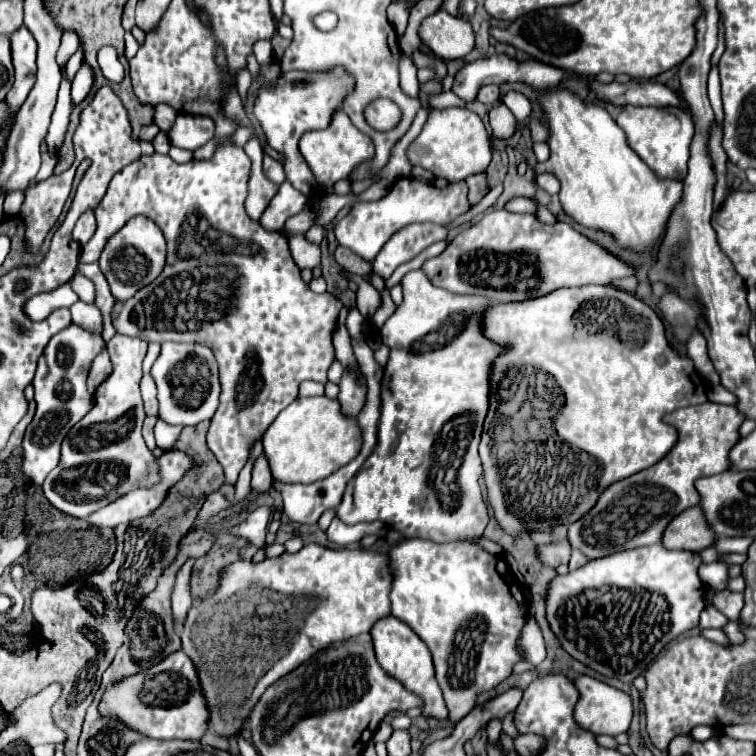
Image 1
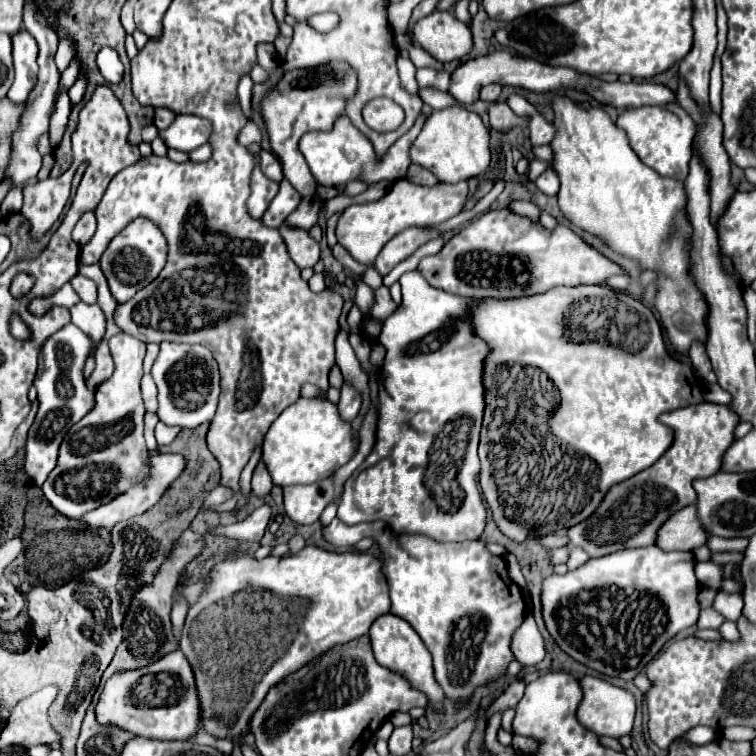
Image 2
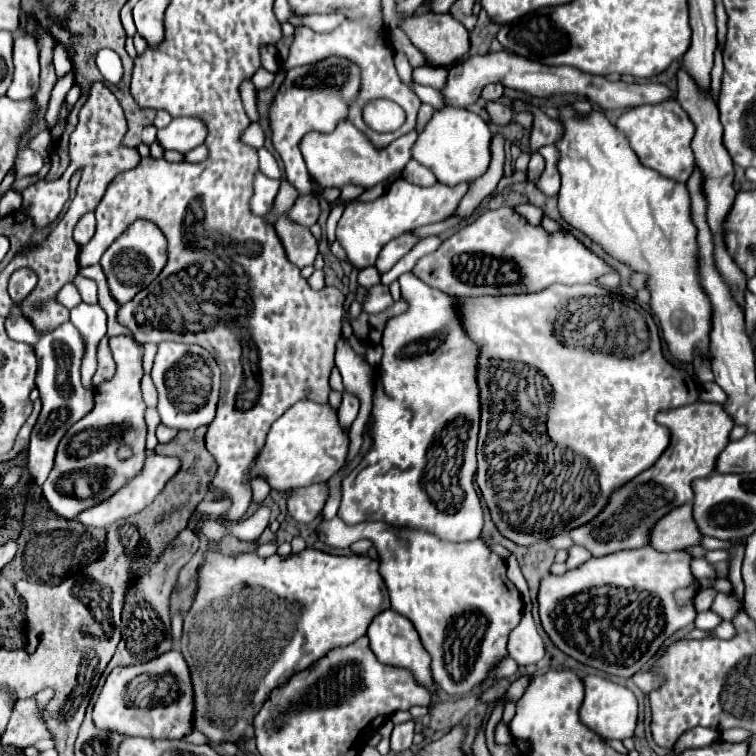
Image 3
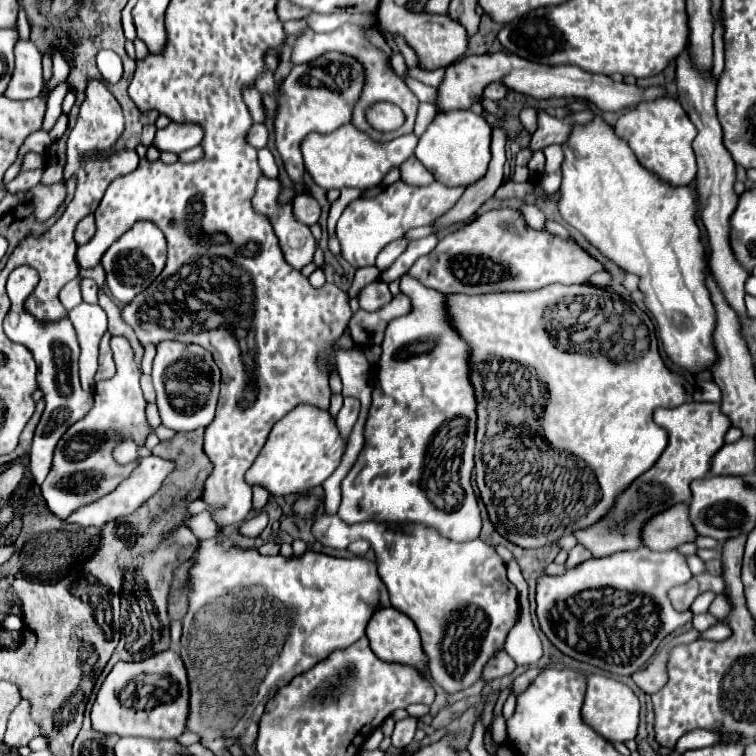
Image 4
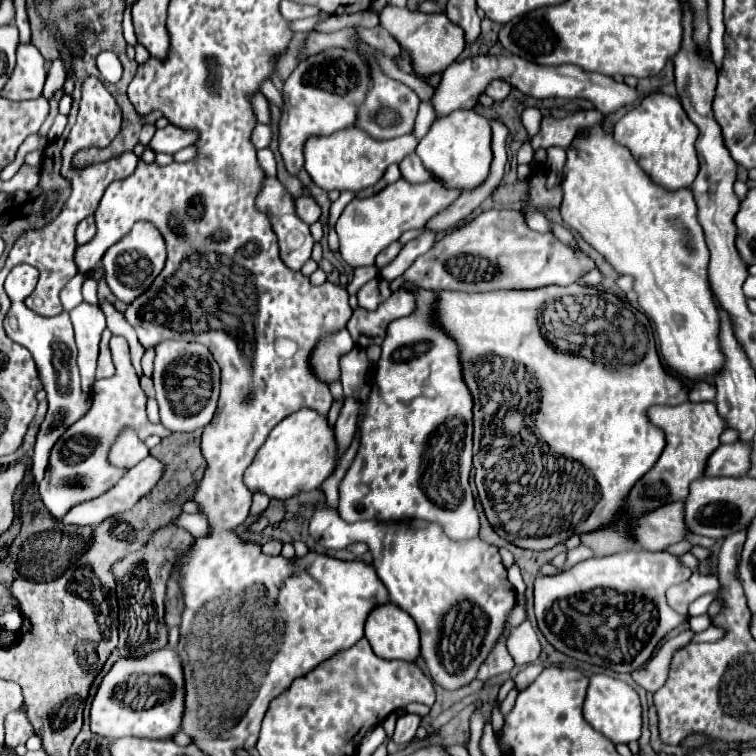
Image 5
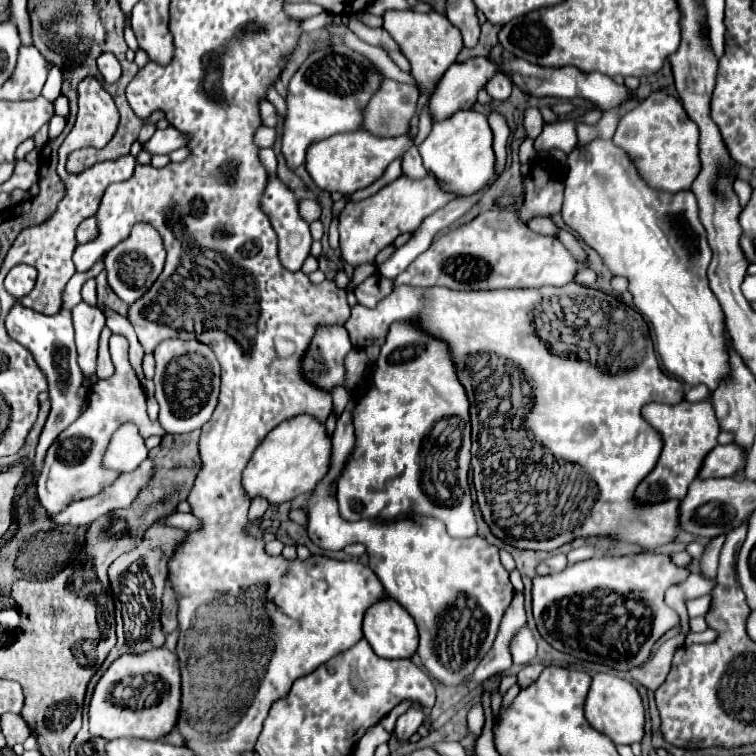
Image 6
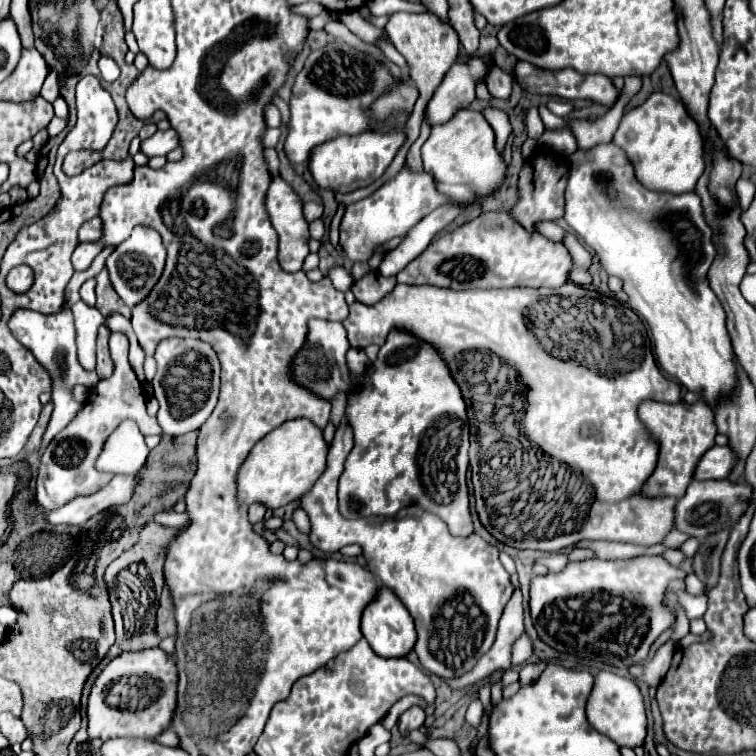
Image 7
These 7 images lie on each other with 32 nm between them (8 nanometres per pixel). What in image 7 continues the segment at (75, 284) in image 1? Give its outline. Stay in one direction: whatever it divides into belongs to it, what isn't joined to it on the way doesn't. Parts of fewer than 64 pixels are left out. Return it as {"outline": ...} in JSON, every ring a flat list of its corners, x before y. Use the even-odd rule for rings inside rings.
{"outline":[[86,280,80,288,80,298,88,304,88,306,94,306,96,302,96,294,94,294,94,288,96,288,96,280]]}

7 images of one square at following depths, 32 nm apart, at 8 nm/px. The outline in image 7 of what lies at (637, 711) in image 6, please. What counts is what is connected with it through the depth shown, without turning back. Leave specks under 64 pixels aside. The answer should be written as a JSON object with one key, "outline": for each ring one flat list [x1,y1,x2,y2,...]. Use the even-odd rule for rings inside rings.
{"outline":[[600,672,594,678,594,688,590,692,588,704,586,704,586,718,588,722,604,736,614,740,618,746,642,746,646,738,646,708,642,694,638,686,612,672]]}

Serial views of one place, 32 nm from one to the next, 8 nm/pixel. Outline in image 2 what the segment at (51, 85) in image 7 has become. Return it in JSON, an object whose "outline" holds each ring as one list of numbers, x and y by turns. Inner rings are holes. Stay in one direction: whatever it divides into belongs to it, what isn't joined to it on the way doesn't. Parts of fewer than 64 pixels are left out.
{"outline":[[64,36,60,40,58,52,56,52,56,66,60,72,64,72,68,68,68,62,72,60,74,52,76,52,76,44,72,44,72,36]]}

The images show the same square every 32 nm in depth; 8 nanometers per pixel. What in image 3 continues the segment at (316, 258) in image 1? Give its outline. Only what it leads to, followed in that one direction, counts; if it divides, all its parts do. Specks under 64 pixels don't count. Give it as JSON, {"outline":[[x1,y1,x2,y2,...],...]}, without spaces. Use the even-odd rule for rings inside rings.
{"outline":[[282,216,276,224,276,232,278,232,278,236,286,248,288,260,292,264,296,264,298,268,314,264,314,260,318,256,318,242,310,234,308,228,290,222,288,216]]}

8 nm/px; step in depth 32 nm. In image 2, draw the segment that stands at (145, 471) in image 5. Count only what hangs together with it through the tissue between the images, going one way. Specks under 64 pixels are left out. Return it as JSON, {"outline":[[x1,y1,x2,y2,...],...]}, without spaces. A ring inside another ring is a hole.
{"outline":[[158,454,158,456,152,456,150,460,150,476,148,480,132,486,128,492,116,496,112,502,88,512,82,520,92,526,92,528,112,528,116,526,118,522,124,522,124,520,130,520,134,516,142,516,144,512,148,512,154,504,158,504,158,500,162,498,162,494,166,492,168,484,172,484,172,480,176,480,176,476,180,476,180,472,184,472,184,456,180,454]]}

